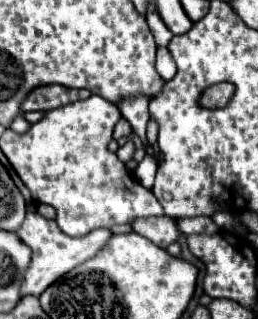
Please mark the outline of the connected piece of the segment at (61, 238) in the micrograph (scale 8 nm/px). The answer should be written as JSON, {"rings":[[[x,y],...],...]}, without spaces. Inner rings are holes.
{"rings":[[[28,208],[26,212],[26,220],[24,224],[18,228],[18,238],[32,250],[32,258],[20,288],[20,296],[40,296],[52,282],[56,282],[60,276],[68,274],[72,268],[80,266],[82,262],[90,260],[92,256],[96,256],[96,252],[106,244],[106,240],[112,236],[110,230],[106,228],[98,228],[82,238],[70,238],[64,232],[60,232],[60,228],[56,226],[54,220],[46,220],[42,218],[34,208]]]}

